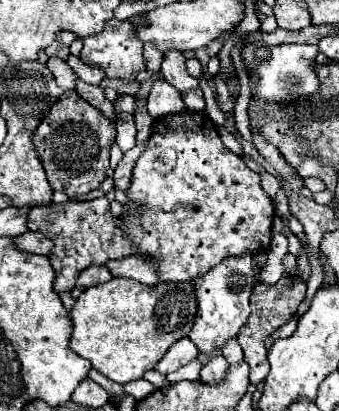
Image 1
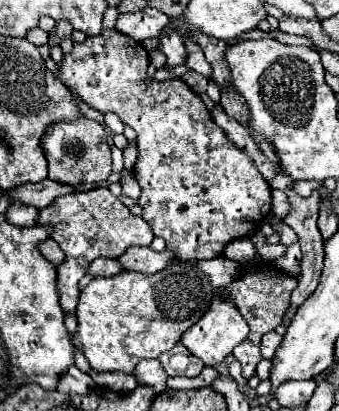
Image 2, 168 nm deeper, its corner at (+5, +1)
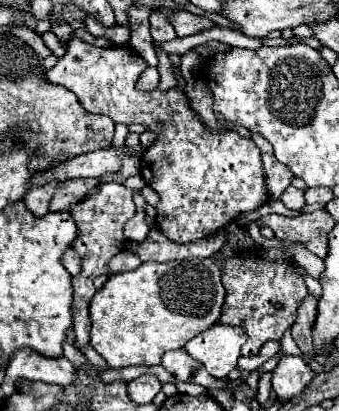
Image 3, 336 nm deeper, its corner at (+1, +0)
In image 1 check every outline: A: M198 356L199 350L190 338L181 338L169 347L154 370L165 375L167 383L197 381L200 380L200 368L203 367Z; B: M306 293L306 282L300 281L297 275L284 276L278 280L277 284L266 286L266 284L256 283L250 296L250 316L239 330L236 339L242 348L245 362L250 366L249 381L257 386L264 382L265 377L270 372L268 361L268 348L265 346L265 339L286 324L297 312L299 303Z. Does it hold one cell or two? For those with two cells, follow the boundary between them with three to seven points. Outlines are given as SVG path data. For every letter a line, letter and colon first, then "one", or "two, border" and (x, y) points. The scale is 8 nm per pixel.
A: two, border (196, 359), (180, 367), (165, 375)
B: one

